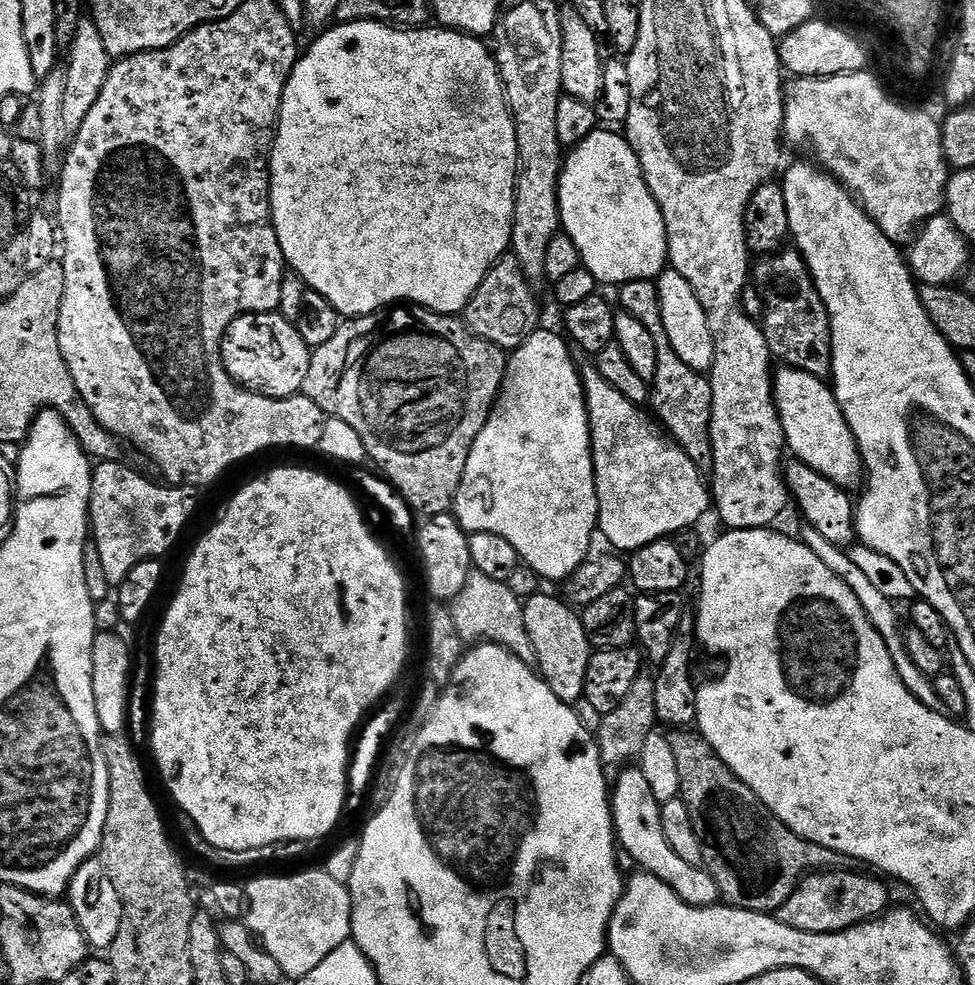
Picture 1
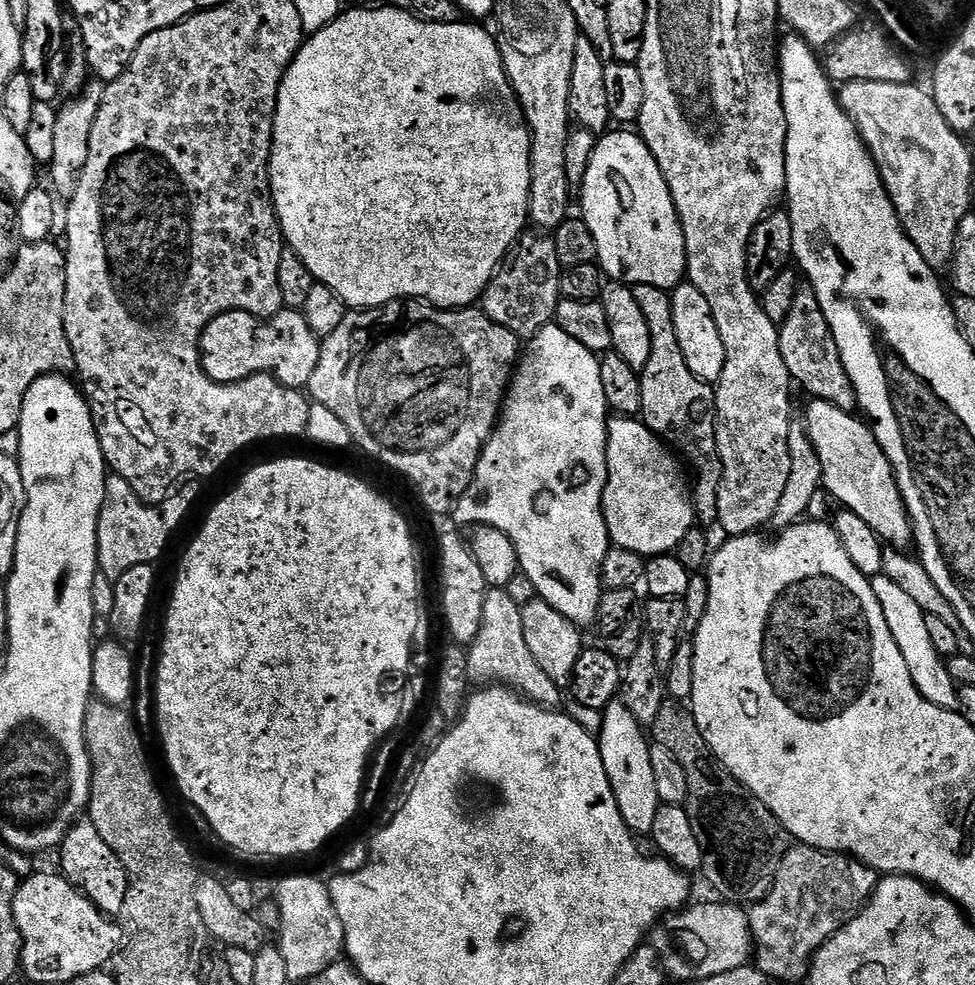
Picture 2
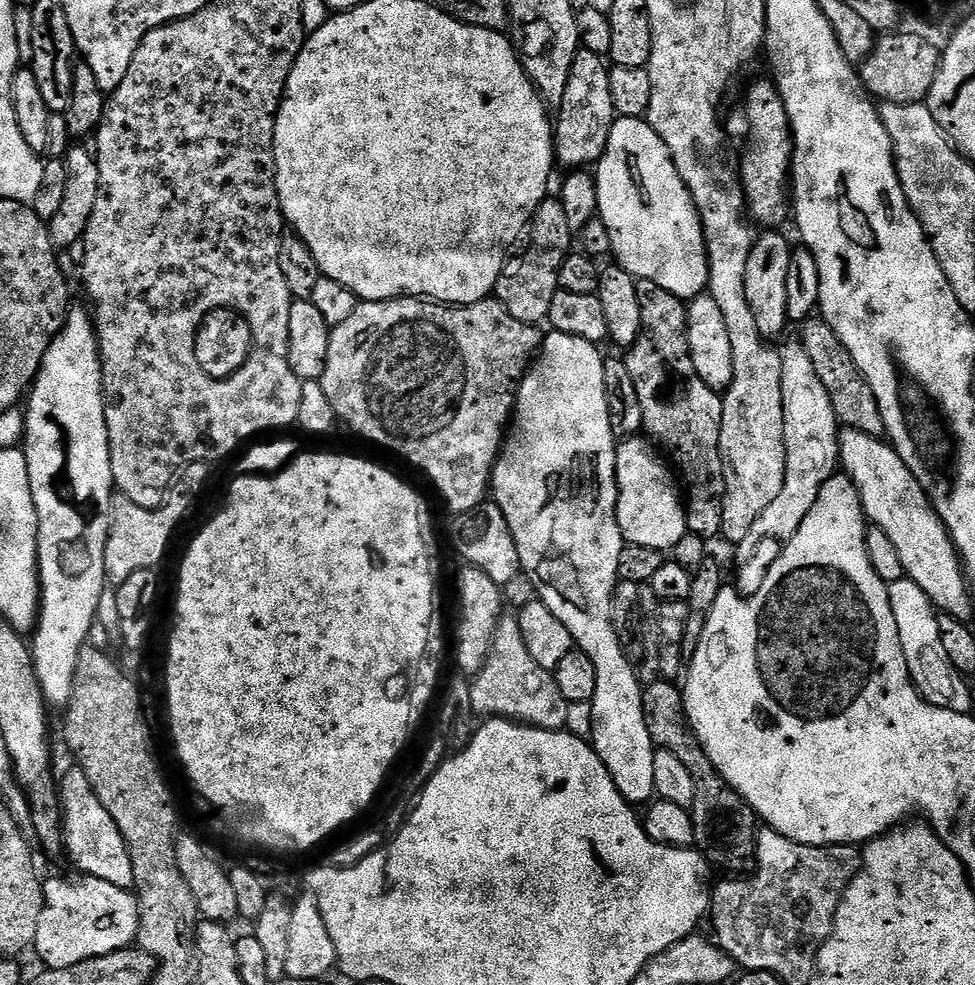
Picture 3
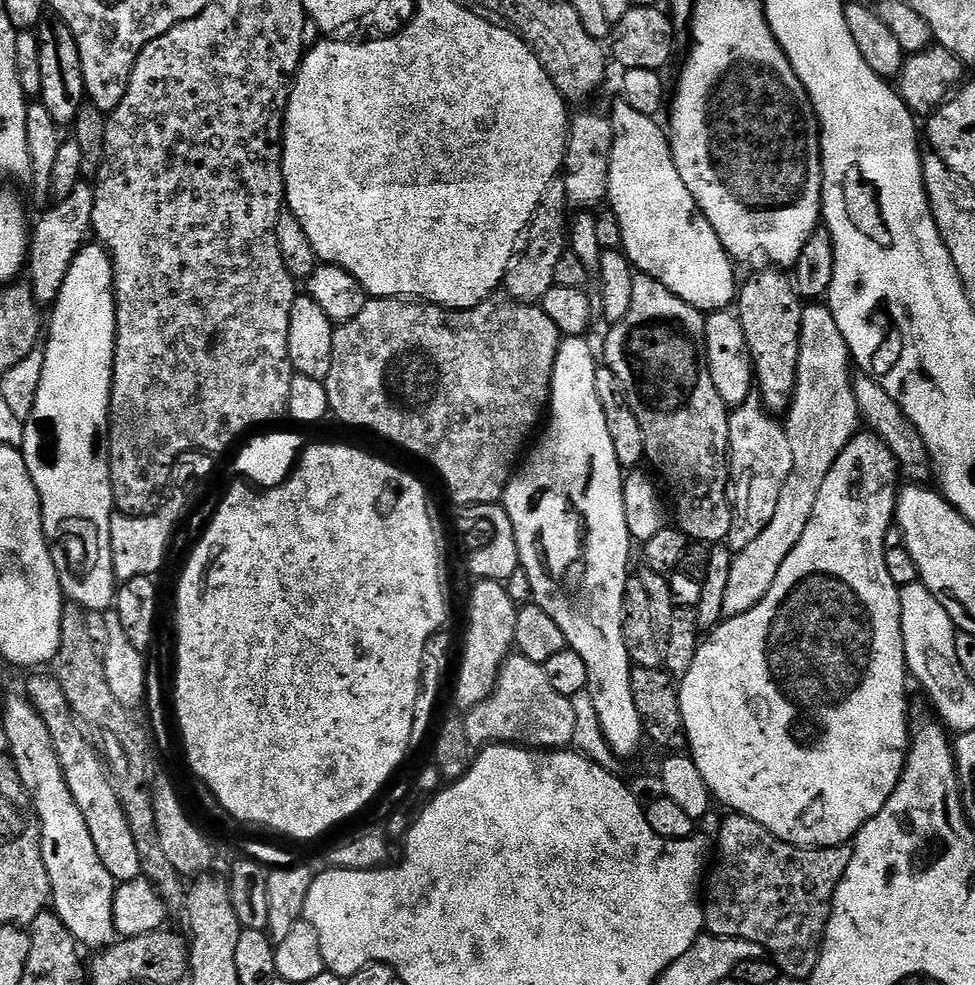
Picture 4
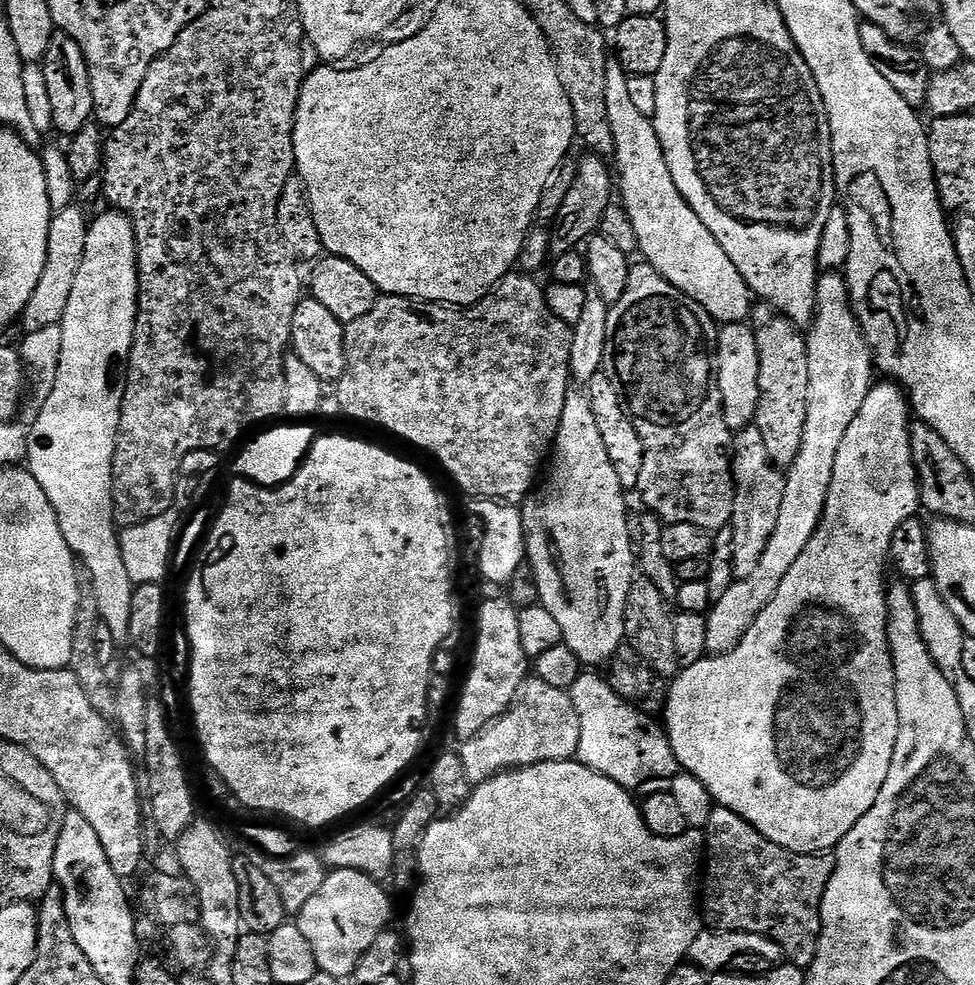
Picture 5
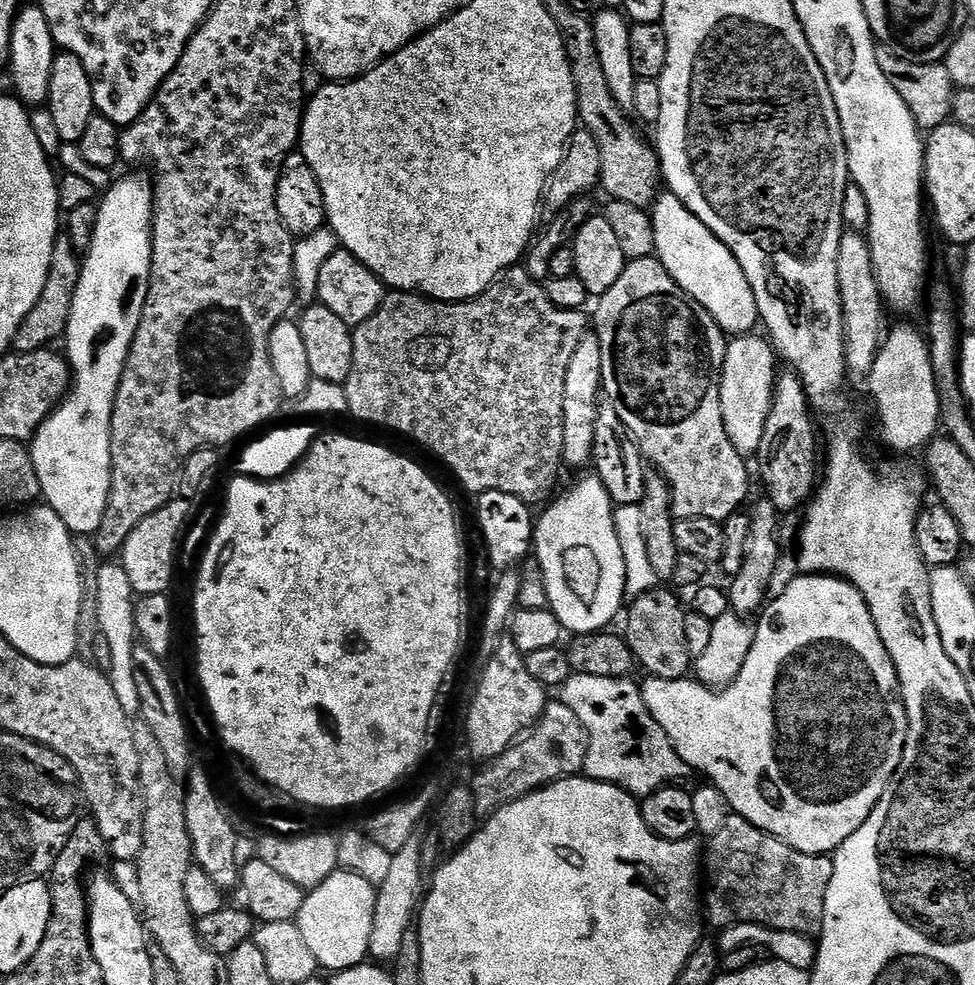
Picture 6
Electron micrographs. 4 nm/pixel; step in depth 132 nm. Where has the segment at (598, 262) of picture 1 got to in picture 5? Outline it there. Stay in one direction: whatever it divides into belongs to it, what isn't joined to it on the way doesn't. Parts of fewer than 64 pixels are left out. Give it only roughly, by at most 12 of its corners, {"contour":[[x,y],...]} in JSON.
{"contour":[[606,70],[618,196],[639,255],[721,325],[748,284],[674,186],[653,121]]}

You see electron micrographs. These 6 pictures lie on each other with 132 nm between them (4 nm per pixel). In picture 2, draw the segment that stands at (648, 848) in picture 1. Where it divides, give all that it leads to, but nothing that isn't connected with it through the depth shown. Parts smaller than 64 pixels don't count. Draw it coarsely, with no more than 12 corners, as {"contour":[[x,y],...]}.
{"contour":[[622,702],[598,743],[618,810],[651,833],[661,803],[649,737]]}

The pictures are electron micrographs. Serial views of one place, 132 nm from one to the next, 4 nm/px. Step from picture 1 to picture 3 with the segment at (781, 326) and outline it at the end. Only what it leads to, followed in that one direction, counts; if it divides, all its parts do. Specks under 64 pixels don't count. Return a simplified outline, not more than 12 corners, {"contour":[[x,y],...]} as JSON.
{"contour":[[822,318],[799,343],[845,429],[883,437],[878,398]]}

